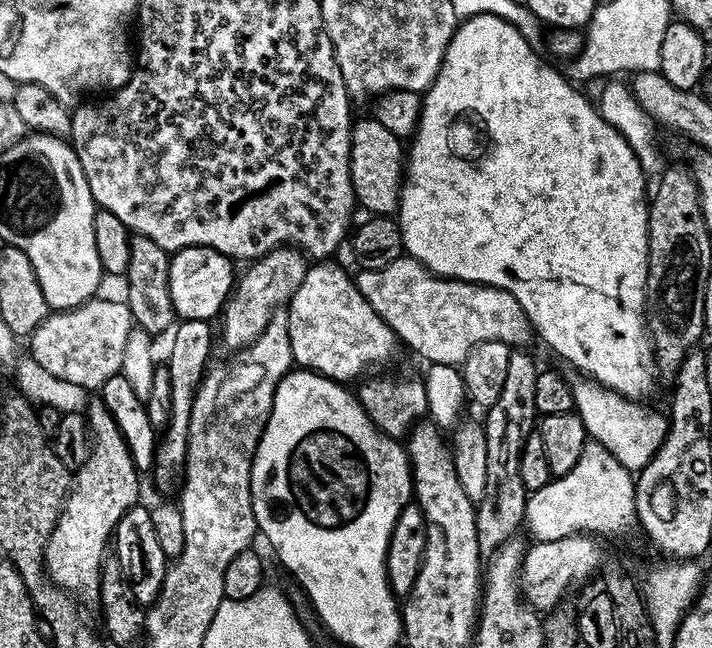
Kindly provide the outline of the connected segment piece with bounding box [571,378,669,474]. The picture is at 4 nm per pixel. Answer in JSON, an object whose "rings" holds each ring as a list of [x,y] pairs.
{"rings":[[[591,378],[571,381],[575,412],[582,418],[589,437],[595,443],[606,446],[622,466],[636,474],[655,458],[656,452],[667,438],[669,417],[662,411],[648,412],[647,403],[629,400],[621,392],[615,392]]]}

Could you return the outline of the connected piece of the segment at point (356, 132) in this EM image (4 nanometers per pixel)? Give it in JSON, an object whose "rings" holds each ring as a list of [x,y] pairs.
{"rings":[[[374,118],[358,119],[352,124],[352,142],[349,146],[349,172],[356,203],[368,214],[392,214],[400,199],[402,173],[406,167],[406,152],[401,137],[390,134],[382,122]]]}

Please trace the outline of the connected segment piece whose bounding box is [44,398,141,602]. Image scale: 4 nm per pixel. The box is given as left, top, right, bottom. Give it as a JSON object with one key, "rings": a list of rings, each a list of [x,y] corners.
{"rings":[[[92,398],[87,401],[86,419],[90,437],[88,457],[81,468],[75,469],[72,486],[64,499],[64,509],[60,511],[44,551],[44,571],[77,601],[96,602],[100,598],[100,567],[109,551],[116,523],[138,501],[141,473],[103,400]]]}

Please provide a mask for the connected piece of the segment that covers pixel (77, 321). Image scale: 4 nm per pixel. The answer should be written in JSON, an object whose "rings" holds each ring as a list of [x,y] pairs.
{"rings":[[[92,297],[72,309],[49,313],[29,337],[28,350],[56,379],[98,390],[106,379],[121,373],[127,336],[133,327],[127,304]]]}

